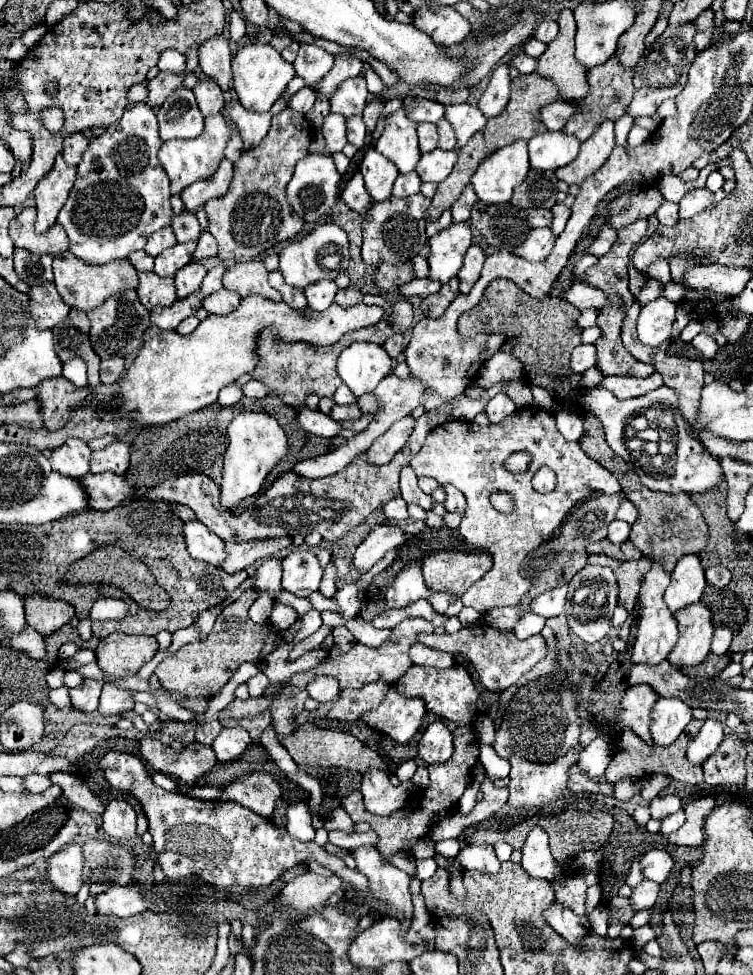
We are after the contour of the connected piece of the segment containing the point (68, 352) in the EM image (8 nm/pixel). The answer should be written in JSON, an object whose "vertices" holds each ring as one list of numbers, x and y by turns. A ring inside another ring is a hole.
{"vertices":[[76,308,70,310,68,318,62,320,58,326,52,328,54,342,56,342,56,354,62,362,68,362,72,358,82,358,88,366,88,384,94,388,100,384,98,378,98,364,100,358,94,354,90,344,90,322,88,316]]}

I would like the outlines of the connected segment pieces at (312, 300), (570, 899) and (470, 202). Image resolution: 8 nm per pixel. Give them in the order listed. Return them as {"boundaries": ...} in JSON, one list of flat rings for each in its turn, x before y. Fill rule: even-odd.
{"boundaries":[[[320,280,320,282,310,284,304,290,304,294,308,298,308,306,318,312,324,312,334,302,336,292,338,292,338,286,334,280]],[[594,872,578,874,572,878,566,878,564,882,556,880,556,882,552,882,552,888,556,892,556,902,560,902,562,906,568,906,574,912,584,912,586,888,596,882,598,882,598,876]],[[468,184,468,186,464,188,462,196,460,196,460,198,454,202,454,206,452,206,452,218,454,218,454,222,466,222,466,220,470,218,472,206,474,206,476,202,478,202,476,192,474,192,472,184]]]}

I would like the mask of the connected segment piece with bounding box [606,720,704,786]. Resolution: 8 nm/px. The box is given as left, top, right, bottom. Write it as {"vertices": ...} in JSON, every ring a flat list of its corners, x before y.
{"vertices":[[692,720,690,726,684,730,684,734,670,746,666,748,660,748,660,746,648,746,640,736,632,734,630,730,624,730,620,740,620,748,618,748,612,757,610,766,606,768,606,778,608,782,618,782,624,778,646,778,646,776,652,776,652,774,666,774,666,776,672,776,674,780,682,782,682,784,688,784,688,786,696,786,702,782,702,768,698,766,692,766,686,758,686,746,688,742,694,738,694,734,702,728,702,720]]}

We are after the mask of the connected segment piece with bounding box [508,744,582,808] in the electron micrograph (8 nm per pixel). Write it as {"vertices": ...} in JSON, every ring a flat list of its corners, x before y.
{"vertices":[[578,744,576,748,568,750,568,754,560,756,558,762,528,762,516,754,512,754,508,758,512,770,510,770,510,784,508,784,508,804,514,806,514,808,522,808,522,806,528,806,528,808,542,808,542,806,548,806,550,802,558,800,562,796,562,790,566,788,568,784,568,770,572,764,578,762,578,756,582,752,582,746]]}

